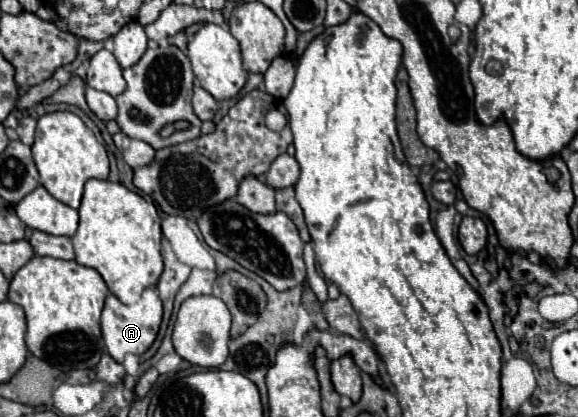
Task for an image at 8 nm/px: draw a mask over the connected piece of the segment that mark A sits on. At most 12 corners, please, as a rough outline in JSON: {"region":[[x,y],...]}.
{"region":[[148,288],[132,306],[108,294],[102,338],[108,354],[144,354],[156,340],[162,302]]}

